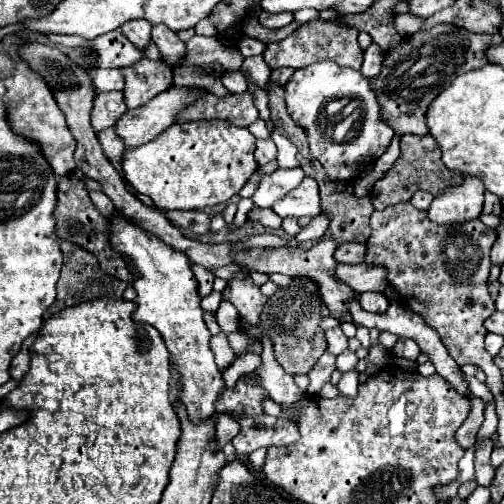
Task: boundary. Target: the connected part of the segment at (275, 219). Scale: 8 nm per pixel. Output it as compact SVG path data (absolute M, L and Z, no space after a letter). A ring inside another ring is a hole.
M253 208L248 217L252 221L259 221L264 226L270 227L273 229L279 229L282 226L282 218L276 215L271 208Z

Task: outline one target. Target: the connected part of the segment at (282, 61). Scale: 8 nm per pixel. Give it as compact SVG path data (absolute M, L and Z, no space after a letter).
M312 19L304 25L300 25L290 37L270 43L266 45L264 51L264 61L270 65L270 69L280 69L280 67L292 67L292 69L300 69L300 67L308 67L316 61L324 61L324 59L332 59L342 67L352 67L352 69L360 69L362 65L362 49L358 47L358 29L342 25L342 19L330 19L330 21L322 21L322 19Z

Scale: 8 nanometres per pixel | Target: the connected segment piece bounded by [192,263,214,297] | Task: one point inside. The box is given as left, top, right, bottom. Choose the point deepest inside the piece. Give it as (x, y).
(205, 279)

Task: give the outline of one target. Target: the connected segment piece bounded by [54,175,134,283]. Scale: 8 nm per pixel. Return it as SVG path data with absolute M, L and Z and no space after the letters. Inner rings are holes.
M66 175L66 177L58 179L56 195L58 195L58 203L56 203L56 209L54 209L54 217L56 217L56 235L58 235L58 239L70 241L70 243L74 243L74 245L90 251L92 255L96 255L98 263L100 263L100 269L106 275L116 277L116 279L126 281L126 283L132 283L134 277L132 277L126 261L108 243L108 223L98 213L98 209L94 207L94 203L90 201L86 185L80 179L76 179L74 175Z

